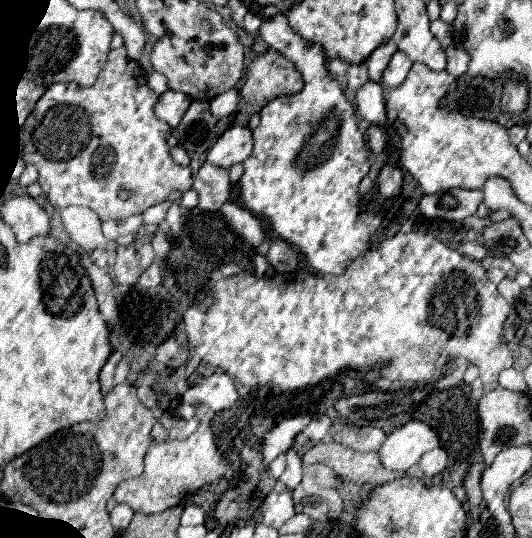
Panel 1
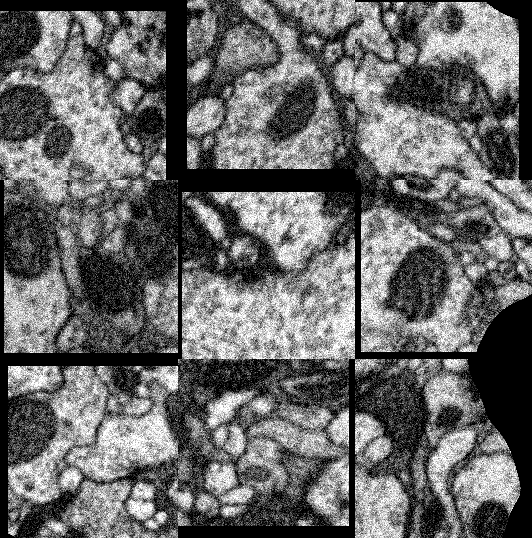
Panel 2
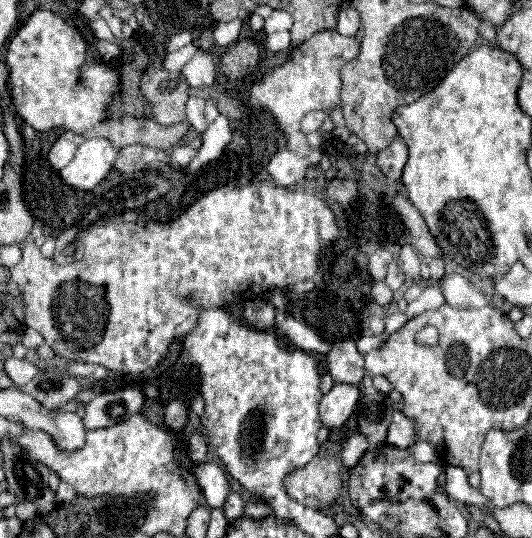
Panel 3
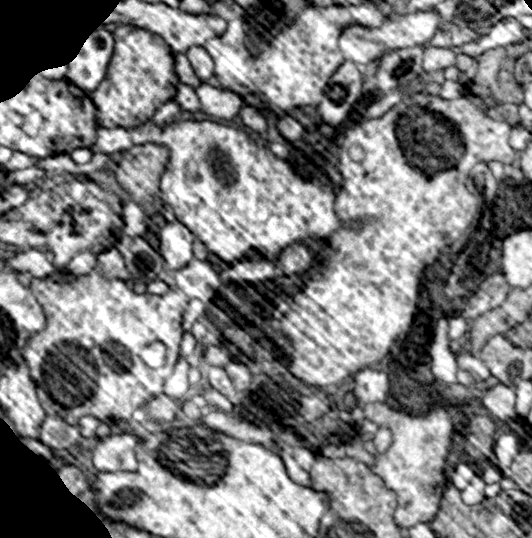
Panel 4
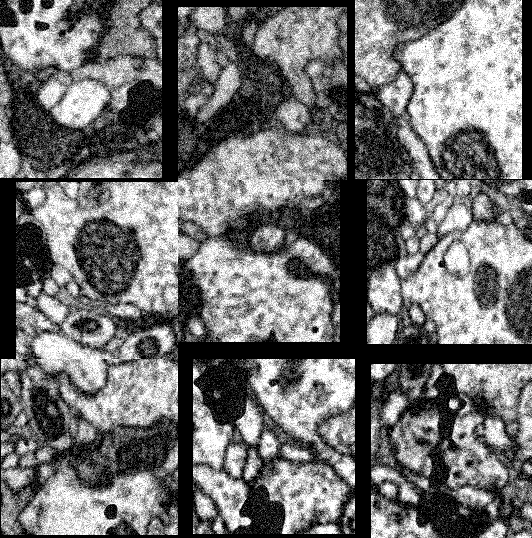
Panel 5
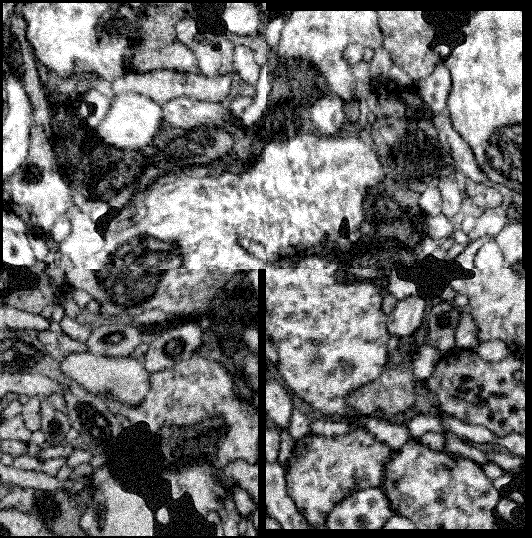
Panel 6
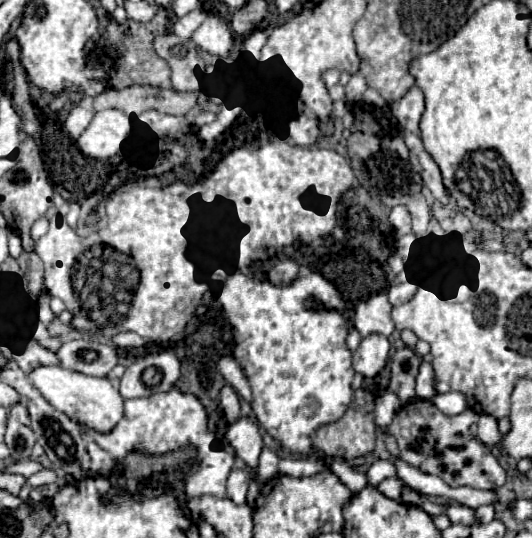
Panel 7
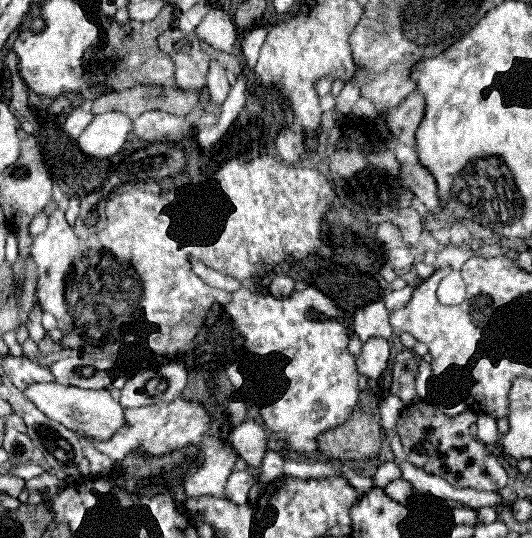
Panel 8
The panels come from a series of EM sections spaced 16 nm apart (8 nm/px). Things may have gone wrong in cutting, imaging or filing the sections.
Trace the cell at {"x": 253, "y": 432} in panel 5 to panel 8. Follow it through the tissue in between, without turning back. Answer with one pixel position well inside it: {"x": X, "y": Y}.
{"x": 247, "y": 439}

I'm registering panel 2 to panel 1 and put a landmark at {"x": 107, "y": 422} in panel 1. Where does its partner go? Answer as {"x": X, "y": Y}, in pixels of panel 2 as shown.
{"x": 64, "y": 393}

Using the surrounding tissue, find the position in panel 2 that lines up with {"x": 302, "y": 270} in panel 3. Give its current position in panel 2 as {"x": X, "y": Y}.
{"x": 189, "y": 281}

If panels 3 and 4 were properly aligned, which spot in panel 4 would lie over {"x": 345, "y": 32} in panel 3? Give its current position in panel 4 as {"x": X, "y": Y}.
{"x": 417, "y": 527}

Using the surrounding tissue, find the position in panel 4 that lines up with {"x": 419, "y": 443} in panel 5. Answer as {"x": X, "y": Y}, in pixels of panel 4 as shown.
{"x": 88, "y": 208}

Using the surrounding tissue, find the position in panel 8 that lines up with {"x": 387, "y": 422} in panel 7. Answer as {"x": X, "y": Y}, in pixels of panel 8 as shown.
{"x": 392, "y": 424}

